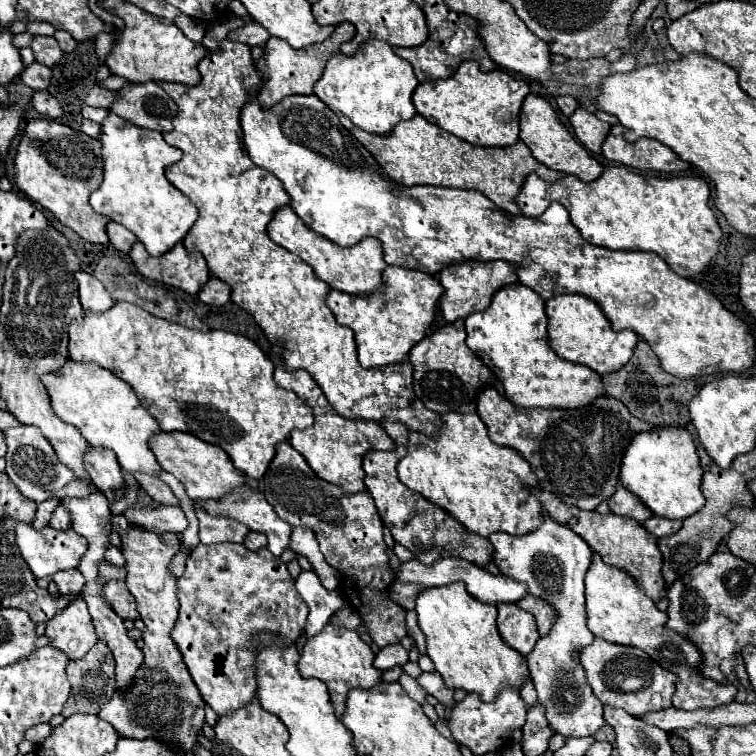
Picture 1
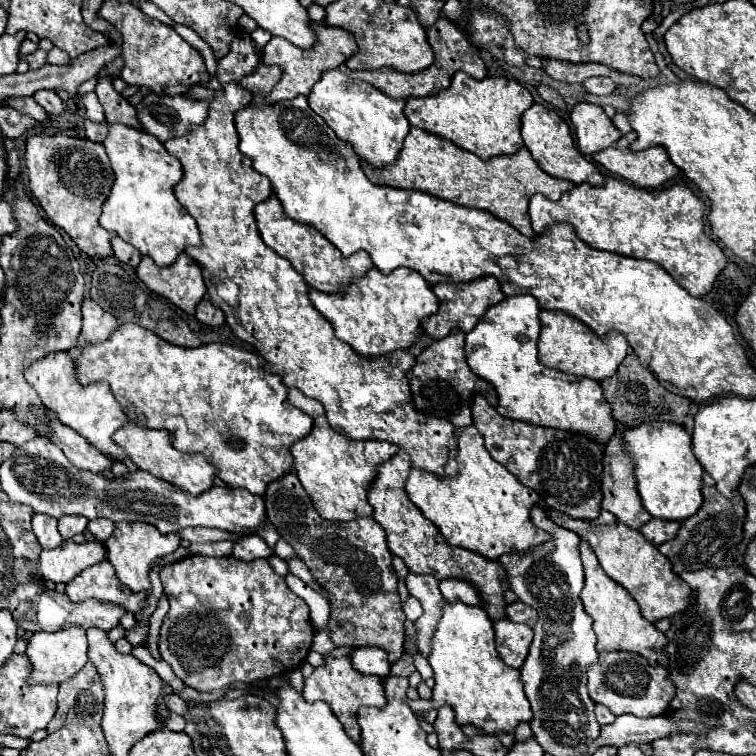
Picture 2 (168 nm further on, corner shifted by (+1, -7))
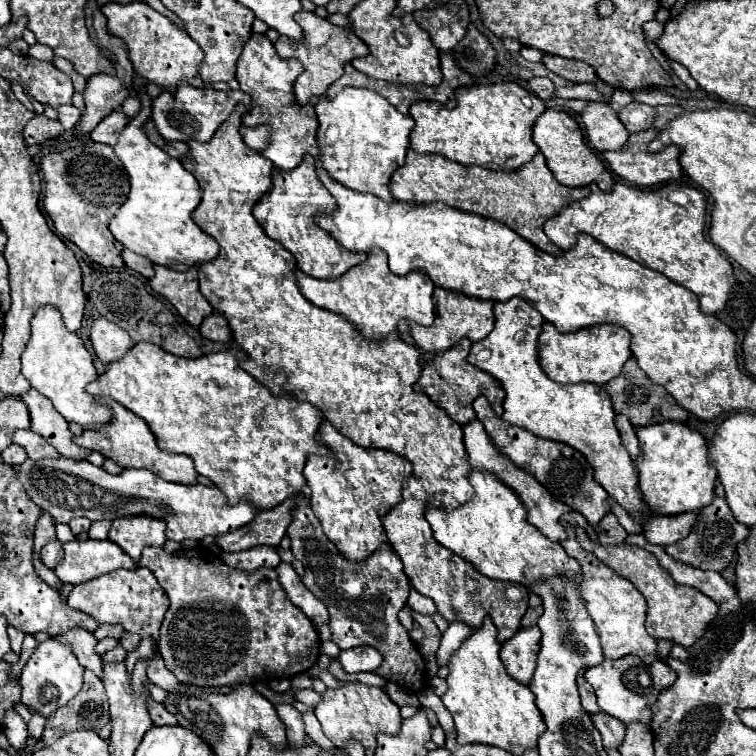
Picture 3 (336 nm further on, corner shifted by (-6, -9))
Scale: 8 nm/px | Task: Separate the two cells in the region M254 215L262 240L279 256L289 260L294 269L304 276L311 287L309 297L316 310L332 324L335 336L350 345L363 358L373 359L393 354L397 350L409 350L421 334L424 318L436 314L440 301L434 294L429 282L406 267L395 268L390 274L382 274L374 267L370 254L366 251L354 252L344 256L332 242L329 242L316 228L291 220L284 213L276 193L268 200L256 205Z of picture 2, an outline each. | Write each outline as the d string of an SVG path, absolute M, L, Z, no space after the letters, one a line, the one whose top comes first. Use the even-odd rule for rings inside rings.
M276 193L270 195L268 200L256 205L254 215L265 244L279 256L289 260L294 269L304 276L306 283L315 290L331 294L345 292L351 284L364 278L368 270L374 267L368 252L358 251L350 256L344 256L316 228L300 224L287 217Z
M373 267L364 278L355 281L345 292L331 294L311 288L309 297L316 310L332 324L335 336L350 345L360 356L368 359L381 358L397 350L409 350L422 332L424 318L436 314L440 304L429 282L426 282L420 273L406 267L395 268L390 274L382 274Z

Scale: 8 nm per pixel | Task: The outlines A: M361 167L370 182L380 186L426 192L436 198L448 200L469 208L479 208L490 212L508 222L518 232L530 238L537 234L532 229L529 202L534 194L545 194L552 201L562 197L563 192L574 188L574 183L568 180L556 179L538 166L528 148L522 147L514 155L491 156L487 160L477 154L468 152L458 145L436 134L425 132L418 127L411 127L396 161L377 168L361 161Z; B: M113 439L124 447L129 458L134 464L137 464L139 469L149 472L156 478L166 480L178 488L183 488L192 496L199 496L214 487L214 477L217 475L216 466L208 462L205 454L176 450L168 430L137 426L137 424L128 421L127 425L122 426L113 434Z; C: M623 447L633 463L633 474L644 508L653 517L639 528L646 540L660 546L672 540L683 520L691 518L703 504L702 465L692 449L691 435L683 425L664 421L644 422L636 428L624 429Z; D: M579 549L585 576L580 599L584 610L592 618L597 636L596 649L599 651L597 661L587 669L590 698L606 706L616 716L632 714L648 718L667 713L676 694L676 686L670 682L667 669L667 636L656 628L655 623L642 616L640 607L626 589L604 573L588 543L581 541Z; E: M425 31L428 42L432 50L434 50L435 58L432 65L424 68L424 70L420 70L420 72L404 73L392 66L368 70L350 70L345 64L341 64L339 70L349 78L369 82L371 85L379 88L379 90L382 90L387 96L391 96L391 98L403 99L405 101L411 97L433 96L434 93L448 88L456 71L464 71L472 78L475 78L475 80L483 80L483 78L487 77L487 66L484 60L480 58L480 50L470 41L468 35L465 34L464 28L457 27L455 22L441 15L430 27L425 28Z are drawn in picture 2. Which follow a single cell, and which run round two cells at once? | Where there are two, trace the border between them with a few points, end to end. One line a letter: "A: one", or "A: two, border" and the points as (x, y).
A: one
B: one
C: two, border (653, 518), (657, 517), (681, 522)
D: two, border (599, 651), (633, 651), (643, 655), (651, 664), (666, 668)
E: one

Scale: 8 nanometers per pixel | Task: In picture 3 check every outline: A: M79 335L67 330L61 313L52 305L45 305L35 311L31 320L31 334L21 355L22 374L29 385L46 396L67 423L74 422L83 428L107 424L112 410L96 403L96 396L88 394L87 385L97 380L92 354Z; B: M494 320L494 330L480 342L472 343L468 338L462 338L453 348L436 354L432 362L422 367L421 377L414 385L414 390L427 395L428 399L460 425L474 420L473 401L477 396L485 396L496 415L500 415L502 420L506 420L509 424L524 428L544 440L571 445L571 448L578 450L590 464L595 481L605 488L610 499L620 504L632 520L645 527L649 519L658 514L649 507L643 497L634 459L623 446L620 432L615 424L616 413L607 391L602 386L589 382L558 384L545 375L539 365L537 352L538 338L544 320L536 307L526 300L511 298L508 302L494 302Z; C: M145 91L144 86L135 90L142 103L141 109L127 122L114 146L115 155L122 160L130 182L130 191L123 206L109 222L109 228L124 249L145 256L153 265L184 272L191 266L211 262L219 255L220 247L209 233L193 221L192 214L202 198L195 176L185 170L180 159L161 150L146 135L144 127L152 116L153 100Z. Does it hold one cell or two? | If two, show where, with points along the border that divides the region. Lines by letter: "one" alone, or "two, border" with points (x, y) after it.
A: one
B: two, border (472, 343), (466, 359), (471, 364), (489, 373), (501, 385), (504, 391), (501, 415)
C: one

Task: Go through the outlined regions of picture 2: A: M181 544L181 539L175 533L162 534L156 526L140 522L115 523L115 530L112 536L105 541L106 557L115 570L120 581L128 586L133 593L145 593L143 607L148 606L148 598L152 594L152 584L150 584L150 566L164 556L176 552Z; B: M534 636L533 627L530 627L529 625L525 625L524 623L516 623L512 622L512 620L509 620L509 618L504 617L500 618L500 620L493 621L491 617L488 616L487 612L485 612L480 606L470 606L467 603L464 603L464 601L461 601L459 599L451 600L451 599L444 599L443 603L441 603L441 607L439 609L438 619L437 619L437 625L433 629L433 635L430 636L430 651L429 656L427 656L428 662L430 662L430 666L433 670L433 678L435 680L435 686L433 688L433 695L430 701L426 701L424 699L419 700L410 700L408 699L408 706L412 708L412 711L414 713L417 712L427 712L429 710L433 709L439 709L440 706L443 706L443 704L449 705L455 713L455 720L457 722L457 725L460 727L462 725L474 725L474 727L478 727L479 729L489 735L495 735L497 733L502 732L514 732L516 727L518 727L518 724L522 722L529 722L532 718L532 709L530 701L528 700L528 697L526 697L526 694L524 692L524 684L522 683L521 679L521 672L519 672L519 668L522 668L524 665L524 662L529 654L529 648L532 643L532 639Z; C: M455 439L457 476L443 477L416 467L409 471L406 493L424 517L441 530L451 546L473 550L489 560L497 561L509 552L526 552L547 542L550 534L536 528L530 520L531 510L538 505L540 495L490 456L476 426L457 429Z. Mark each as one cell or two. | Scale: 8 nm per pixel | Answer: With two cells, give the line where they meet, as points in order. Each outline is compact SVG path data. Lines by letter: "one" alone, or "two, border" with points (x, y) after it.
A: one
B: two, border (493, 621), (492, 629), (497, 653), (508, 665), (518, 669)
C: one

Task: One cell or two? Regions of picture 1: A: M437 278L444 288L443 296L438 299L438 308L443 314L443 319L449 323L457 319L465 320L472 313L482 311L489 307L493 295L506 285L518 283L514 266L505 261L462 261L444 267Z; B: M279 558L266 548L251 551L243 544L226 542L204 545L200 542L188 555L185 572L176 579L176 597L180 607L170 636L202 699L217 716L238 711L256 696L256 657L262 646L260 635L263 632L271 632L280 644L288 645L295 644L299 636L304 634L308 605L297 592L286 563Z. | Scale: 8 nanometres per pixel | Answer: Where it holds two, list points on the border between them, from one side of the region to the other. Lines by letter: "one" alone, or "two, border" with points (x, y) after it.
A: one
B: one

